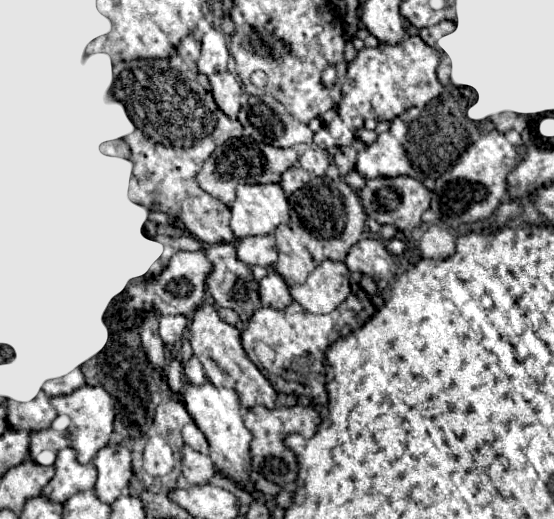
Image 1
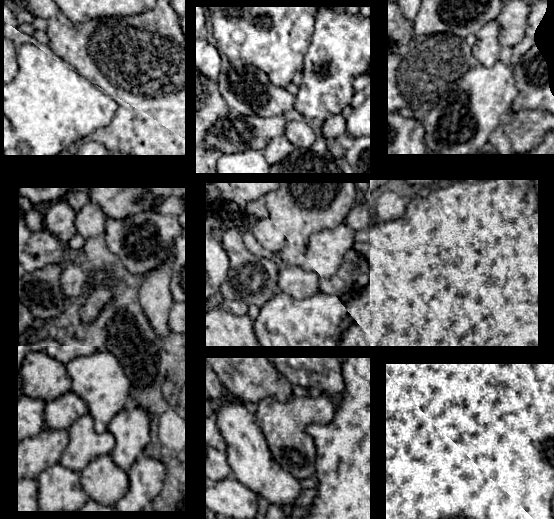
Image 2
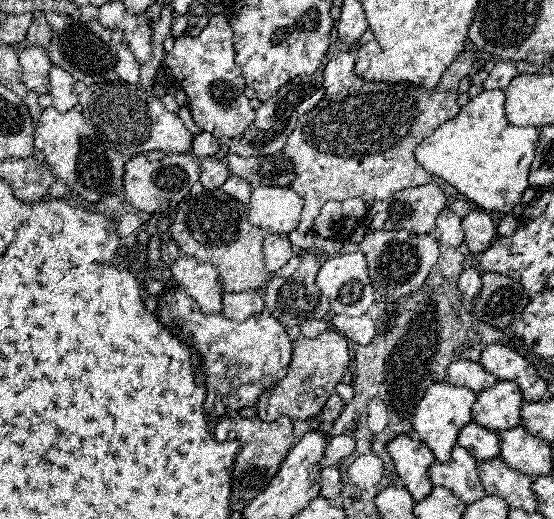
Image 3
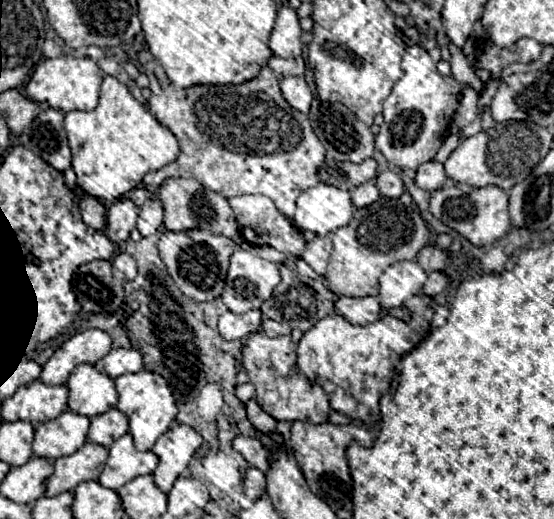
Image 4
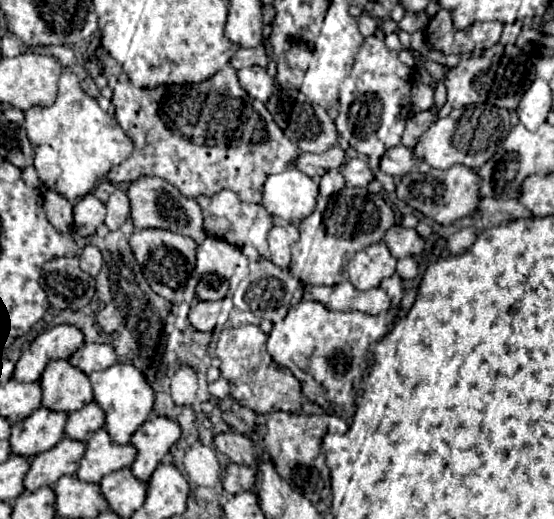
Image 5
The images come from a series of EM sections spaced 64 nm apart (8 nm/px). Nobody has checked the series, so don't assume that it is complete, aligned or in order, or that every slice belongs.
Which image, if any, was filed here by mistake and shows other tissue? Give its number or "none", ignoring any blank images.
none

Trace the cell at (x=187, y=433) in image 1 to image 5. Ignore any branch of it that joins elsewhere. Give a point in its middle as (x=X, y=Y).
(x=240, y=450)

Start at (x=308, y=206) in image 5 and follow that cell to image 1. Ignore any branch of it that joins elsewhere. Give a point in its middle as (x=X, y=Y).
(x=257, y=211)

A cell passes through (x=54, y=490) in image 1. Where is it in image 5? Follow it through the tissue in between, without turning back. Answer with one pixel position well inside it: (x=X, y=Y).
(x=101, y=457)

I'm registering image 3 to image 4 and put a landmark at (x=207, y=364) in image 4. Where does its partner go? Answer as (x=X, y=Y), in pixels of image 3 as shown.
(x=380, y=367)

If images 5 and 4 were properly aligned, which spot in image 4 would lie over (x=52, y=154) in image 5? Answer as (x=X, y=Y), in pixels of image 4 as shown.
(x=90, y=154)

